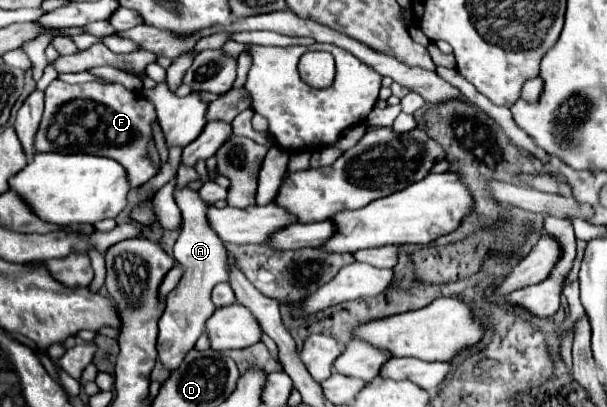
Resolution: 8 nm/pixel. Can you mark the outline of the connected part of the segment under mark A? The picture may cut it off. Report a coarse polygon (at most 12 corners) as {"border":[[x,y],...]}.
{"border":[[174,192],[184,218],[174,258],[184,276],[158,322],[158,356],[176,370],[216,310],[228,254],[208,204]]}

